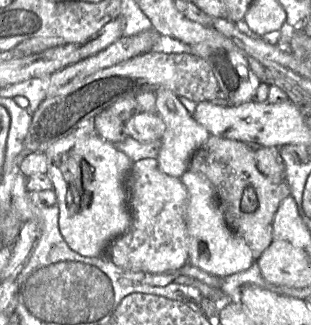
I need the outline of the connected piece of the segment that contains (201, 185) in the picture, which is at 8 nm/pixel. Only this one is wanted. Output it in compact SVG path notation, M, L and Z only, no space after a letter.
M186 171L181 181L188 192L186 223L189 237L188 264L219 277L249 269L255 262L246 242L225 222L213 184L202 174Z

